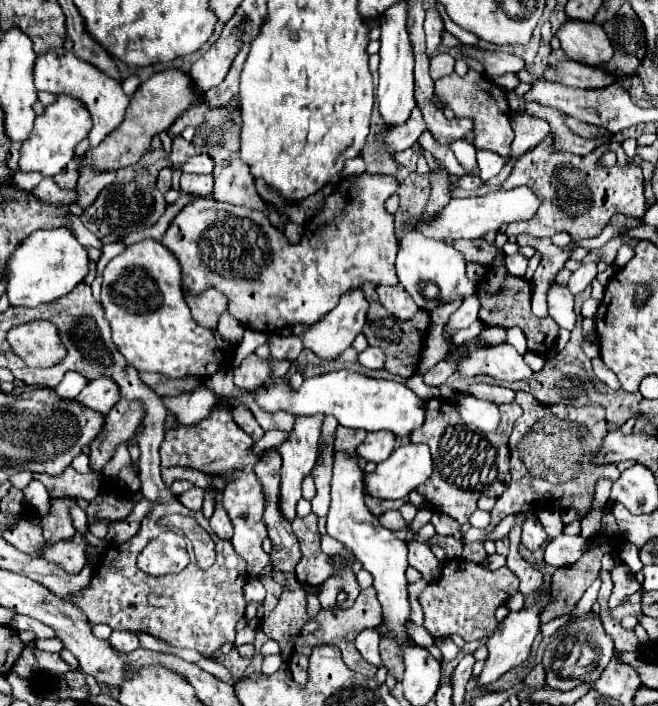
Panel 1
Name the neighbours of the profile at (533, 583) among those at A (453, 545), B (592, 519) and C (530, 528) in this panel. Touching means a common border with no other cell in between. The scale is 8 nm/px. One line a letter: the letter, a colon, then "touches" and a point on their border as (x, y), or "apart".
A: apart
B: apart
C: touches (521, 534)

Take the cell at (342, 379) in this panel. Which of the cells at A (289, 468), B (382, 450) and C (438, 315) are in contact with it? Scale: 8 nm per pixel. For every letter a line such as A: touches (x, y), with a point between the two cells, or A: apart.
A: touches (310, 415)
B: touches (384, 430)
C: apart

